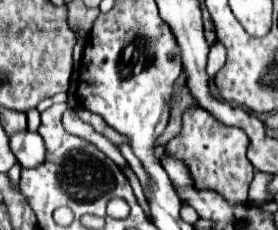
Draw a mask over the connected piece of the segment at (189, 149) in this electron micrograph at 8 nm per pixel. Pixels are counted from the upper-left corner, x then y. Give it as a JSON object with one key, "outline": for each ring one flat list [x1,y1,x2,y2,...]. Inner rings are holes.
{"outline":[[202,107,188,109,182,121,182,131,172,141,168,141,166,149,186,161,194,177,194,187,198,191,216,191,228,203,246,203,248,185,254,175,254,167,246,159,246,133,236,127,226,127,224,123,214,119,214,115,208,115,208,111]]}

